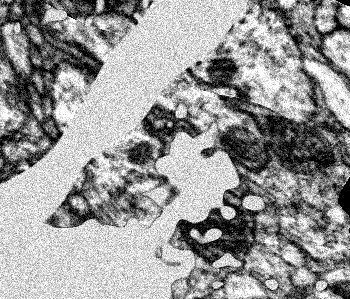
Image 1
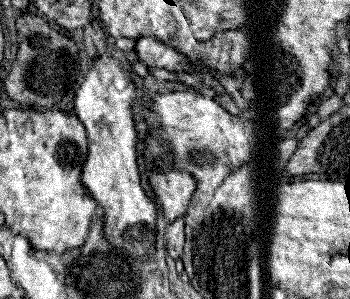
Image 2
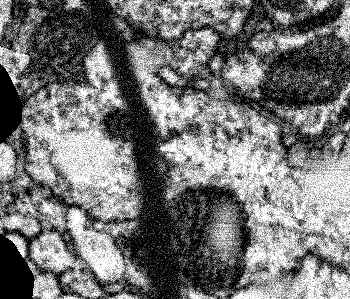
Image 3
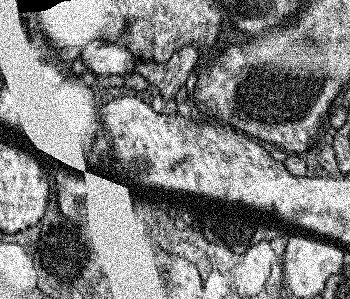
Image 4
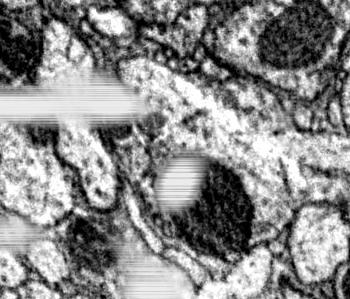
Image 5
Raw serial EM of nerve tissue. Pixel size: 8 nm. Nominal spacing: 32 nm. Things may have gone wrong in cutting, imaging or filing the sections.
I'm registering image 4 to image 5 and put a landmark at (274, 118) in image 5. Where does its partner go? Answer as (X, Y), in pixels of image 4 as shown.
(266, 166)

